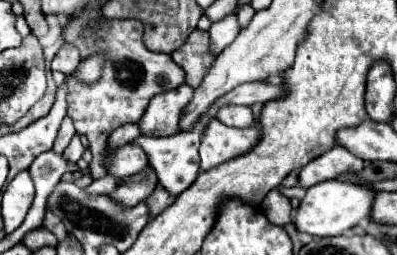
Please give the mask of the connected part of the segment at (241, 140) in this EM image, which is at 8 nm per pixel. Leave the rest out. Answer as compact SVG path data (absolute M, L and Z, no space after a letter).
M208 121L200 145L200 167L212 169L224 161L230 161L238 155L244 155L258 143L258 131L254 127L234 129L226 127L220 121Z

